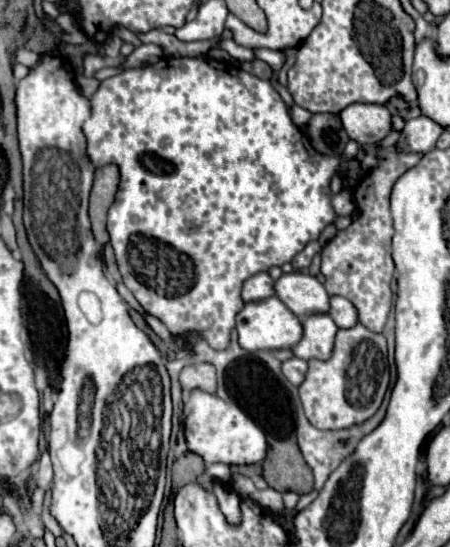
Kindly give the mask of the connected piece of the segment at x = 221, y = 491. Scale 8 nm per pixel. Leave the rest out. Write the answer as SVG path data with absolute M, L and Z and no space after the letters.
M217 484L213 492L219 500L219 506L221 506L221 512L225 514L225 520L231 526L239 526L241 524L241 496L235 490L229 490L227 486L221 486L221 484Z

